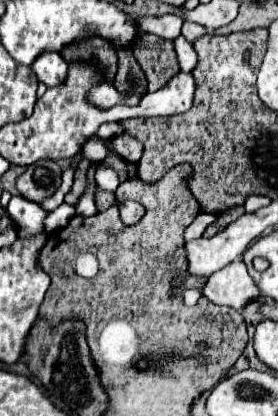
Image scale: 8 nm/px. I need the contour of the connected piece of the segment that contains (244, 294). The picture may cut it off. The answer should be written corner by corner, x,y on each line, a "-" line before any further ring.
233,260
227,268
211,274
205,284
205,296
219,306
231,306
241,310
249,300
261,296
259,288
247,274
243,260

